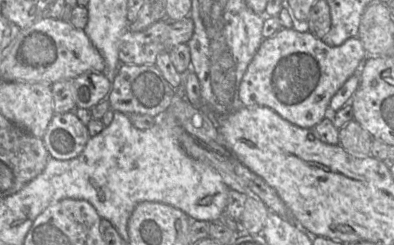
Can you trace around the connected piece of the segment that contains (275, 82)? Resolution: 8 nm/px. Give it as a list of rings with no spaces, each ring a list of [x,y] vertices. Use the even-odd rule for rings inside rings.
[[[285,29],[265,38],[239,86],[244,106],[262,106],[301,128],[313,128],[327,117],[331,98],[360,69],[367,53],[358,37],[335,47],[327,45],[311,32]]]

